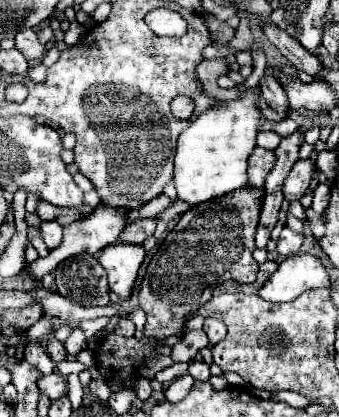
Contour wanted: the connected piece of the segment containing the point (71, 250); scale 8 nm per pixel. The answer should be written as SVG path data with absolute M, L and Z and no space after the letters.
M96 206L96 210L78 226L78 224L68 224L64 226L64 238L62 238L62 244L54 250L50 250L50 254L46 258L38 258L36 262L28 264L28 270L34 274L36 280L40 280L44 274L52 272L62 260L66 260L68 256L74 256L74 254L80 254L80 252L88 252L88 254L96 254L100 252L106 244L112 244L118 240L118 234L122 234L124 226L128 224L128 212L126 208L110 208L110 206Z

